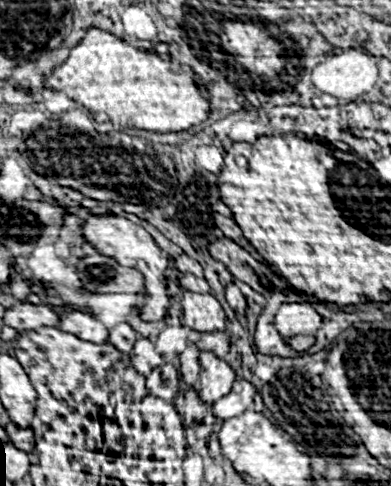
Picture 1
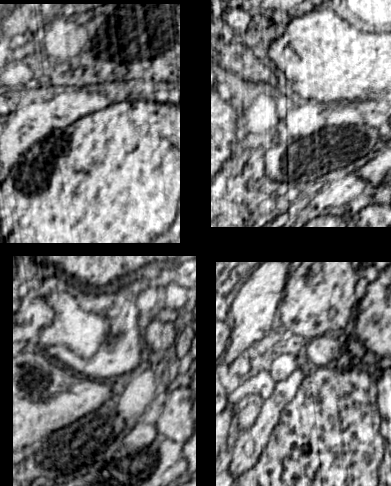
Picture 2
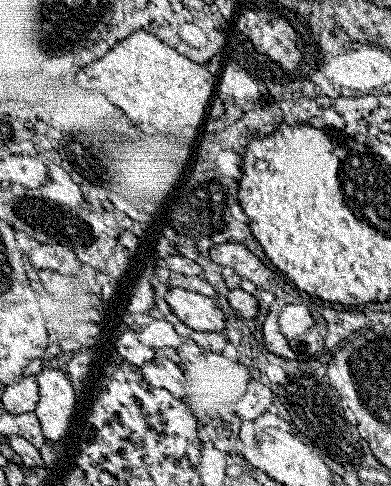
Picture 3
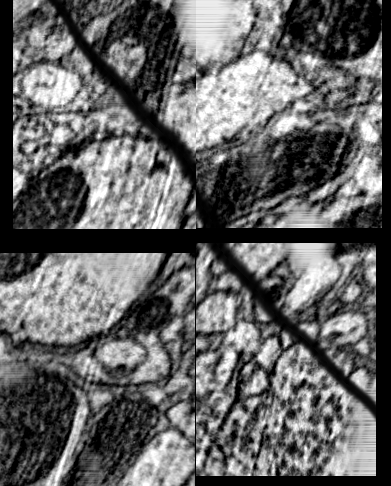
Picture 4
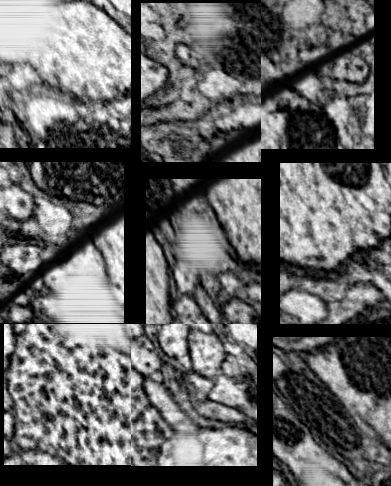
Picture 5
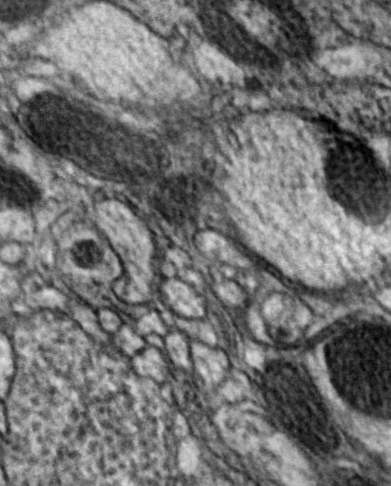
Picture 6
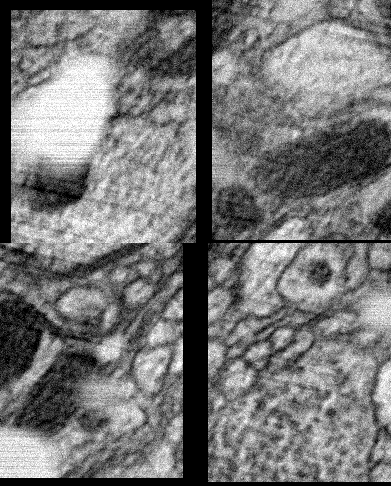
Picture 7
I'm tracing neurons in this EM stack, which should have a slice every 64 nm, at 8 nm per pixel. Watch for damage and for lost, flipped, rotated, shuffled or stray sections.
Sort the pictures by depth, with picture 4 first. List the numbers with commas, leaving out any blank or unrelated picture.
4, 1, 3, 6, 7, 5, 2

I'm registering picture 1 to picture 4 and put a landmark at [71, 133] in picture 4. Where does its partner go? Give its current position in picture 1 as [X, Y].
[339, 130]

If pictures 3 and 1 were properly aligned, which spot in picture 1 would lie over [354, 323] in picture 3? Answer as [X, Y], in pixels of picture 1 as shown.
[347, 318]

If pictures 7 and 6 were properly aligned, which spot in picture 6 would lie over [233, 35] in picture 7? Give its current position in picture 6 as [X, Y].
[199, 27]

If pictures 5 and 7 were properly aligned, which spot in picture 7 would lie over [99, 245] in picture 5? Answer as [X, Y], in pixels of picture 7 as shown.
[285, 267]

